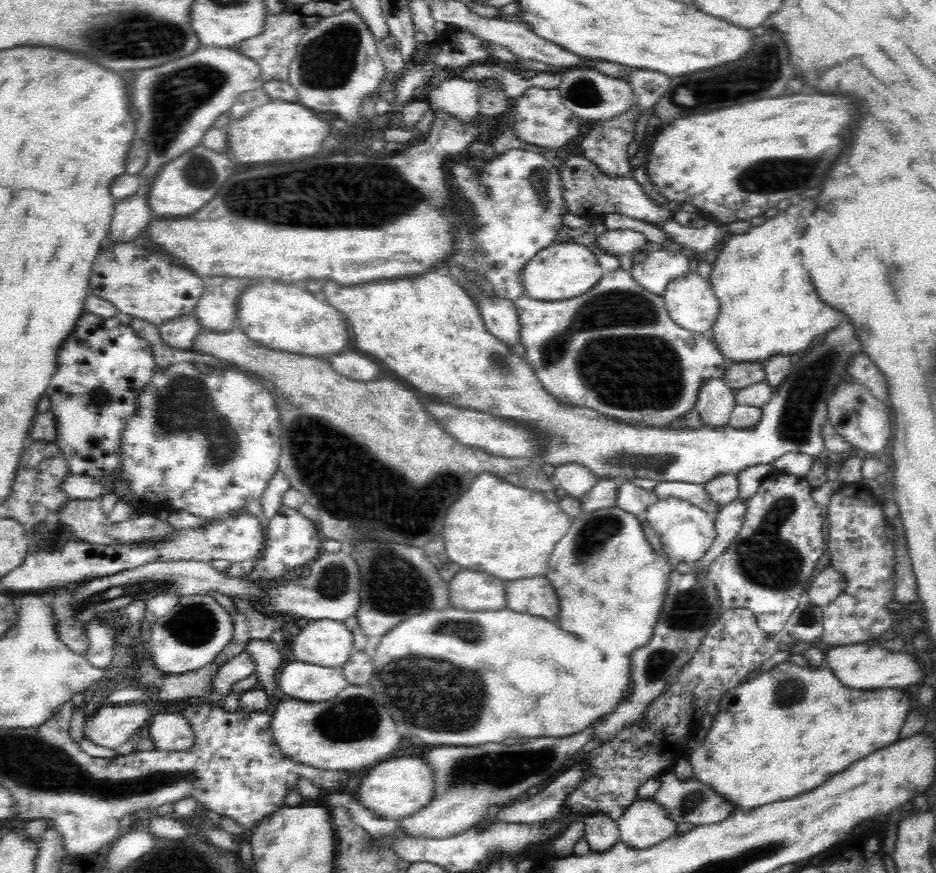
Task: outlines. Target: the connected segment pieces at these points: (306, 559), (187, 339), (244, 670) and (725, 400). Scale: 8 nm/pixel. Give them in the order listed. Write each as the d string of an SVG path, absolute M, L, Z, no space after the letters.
M282 505L278 508L276 516L269 520L267 549L256 556L261 559L253 571L248 574L248 579L250 581L282 579L296 567L310 565L321 552L323 552L322 542L320 542L318 531L314 527L313 519L306 518L298 509Z
M195 314L179 317L158 325L161 340L172 349L189 350L192 342L202 330Z
M245 651L240 654L235 654L230 660L227 660L221 665L214 678L212 678L212 690L210 692L218 692L220 694L230 694L232 685L242 680L250 674L254 674L256 670L255 662Z
M722 377L703 380L695 409L700 413L703 424L707 425L706 428L729 425L730 413L737 405L735 392Z

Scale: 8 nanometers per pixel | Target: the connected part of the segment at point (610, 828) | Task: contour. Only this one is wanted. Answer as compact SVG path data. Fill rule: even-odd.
M589 814L584 820L584 839L591 851L608 851L619 842L617 821L600 814Z

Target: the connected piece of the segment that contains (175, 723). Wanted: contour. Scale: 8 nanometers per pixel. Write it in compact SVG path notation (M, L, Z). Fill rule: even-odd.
M161 711L154 715L145 729L156 750L183 751L195 742L190 722L181 713Z

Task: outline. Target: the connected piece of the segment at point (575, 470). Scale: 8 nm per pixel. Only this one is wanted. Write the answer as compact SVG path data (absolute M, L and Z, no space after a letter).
M564 463L555 466L553 480L568 496L580 499L596 484L597 478L580 463Z

